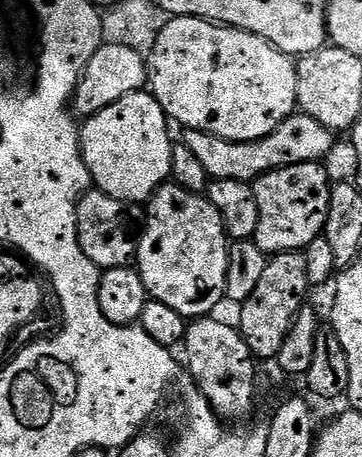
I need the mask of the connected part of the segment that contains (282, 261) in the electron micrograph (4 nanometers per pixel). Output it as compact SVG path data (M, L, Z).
M286 251L283 255L275 255L269 259L255 293L251 293L251 297L247 297L247 301L239 307L241 336L243 341L247 341L251 353L258 360L276 360L279 349L283 346L283 340L287 337L287 329L291 329L291 321L295 321L299 309L306 306L305 294L309 290L311 284L307 277L307 261L304 254Z

